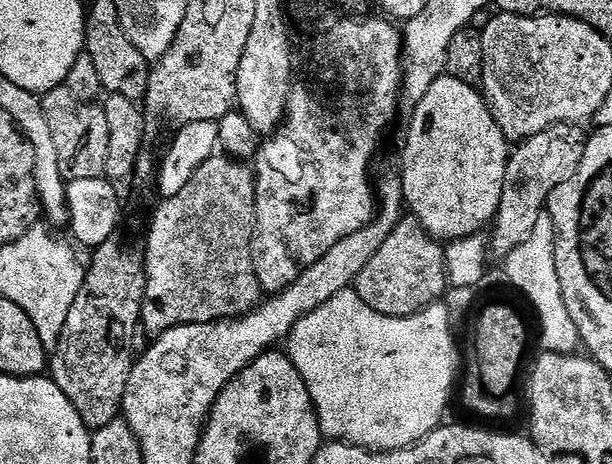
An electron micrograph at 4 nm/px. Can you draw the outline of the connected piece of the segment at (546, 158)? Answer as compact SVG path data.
M575 123L554 125L520 142L508 156L501 203L489 229L489 251L494 258L504 260L529 238L552 191L572 178L586 145L586 132L580 129Z

